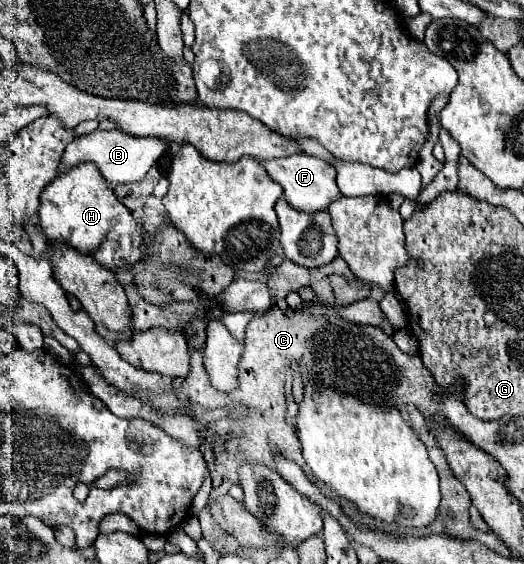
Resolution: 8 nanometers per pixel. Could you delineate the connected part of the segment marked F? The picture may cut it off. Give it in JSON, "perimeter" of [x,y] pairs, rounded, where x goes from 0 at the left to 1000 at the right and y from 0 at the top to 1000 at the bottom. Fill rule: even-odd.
{"perimeter":[[[565,271],[542,282],[515,282],[515,285],[496,285],[496,293],[508,300],[511,314],[519,314],[527,324],[538,328],[542,335],[542,353],[584,378],[599,378],[611,371],[626,371],[634,353],[649,349],[649,339],[641,332],[641,303],[615,285],[611,278],[592,278],[580,271]]]}

